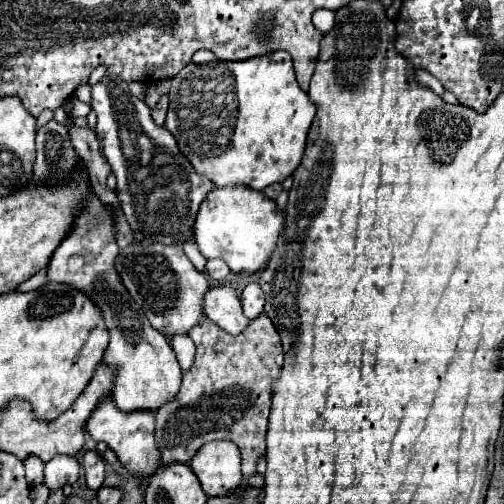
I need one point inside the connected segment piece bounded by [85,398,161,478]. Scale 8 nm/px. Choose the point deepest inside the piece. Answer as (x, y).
(130, 434)

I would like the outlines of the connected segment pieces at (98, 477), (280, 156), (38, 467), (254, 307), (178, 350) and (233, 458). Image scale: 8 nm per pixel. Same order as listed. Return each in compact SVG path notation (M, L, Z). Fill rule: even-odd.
M85 450L83 460L81 460L85 480L89 488L101 488L105 480L105 460L95 452L95 450Z
M275 50L239 62L217 60L207 64L187 64L175 78L171 78L165 128L175 136L179 150L193 164L195 172L207 176L217 188L247 186L262 191L273 182L283 182L299 166L313 116L315 106L295 80L291 56Z
M29 456L25 462L25 470L29 486L37 486L43 482L43 460L39 460L39 456Z
M247 284L243 294L241 294L241 306L247 318L257 318L259 314L263 314L263 290L259 288L259 284Z
M177 336L177 338L171 338L171 346L173 346L175 354L177 354L181 370L187 370L193 364L193 358L195 358L193 340L189 336Z
M209 442L193 456L191 468L207 496L227 494L241 484L241 454L233 442Z

